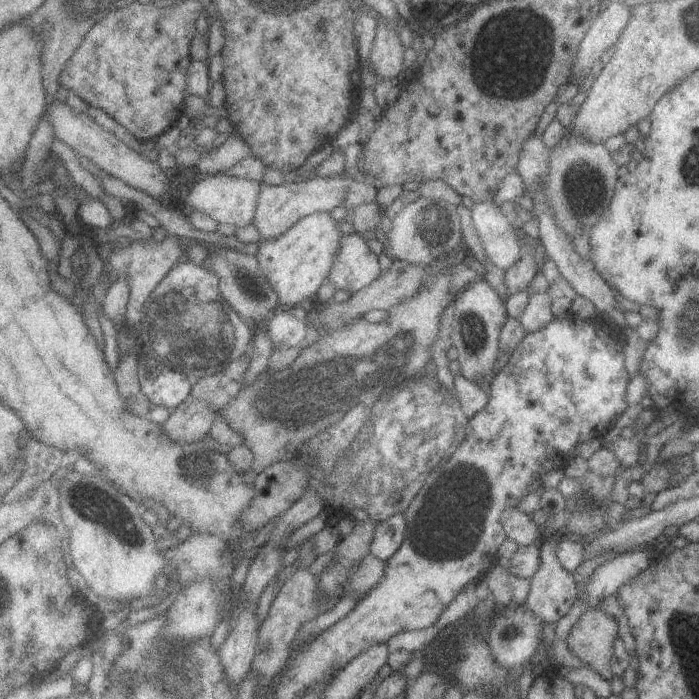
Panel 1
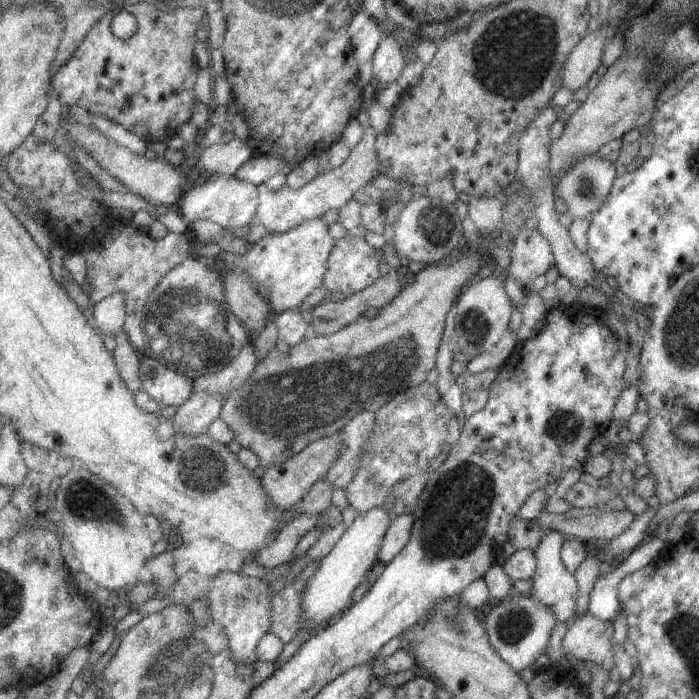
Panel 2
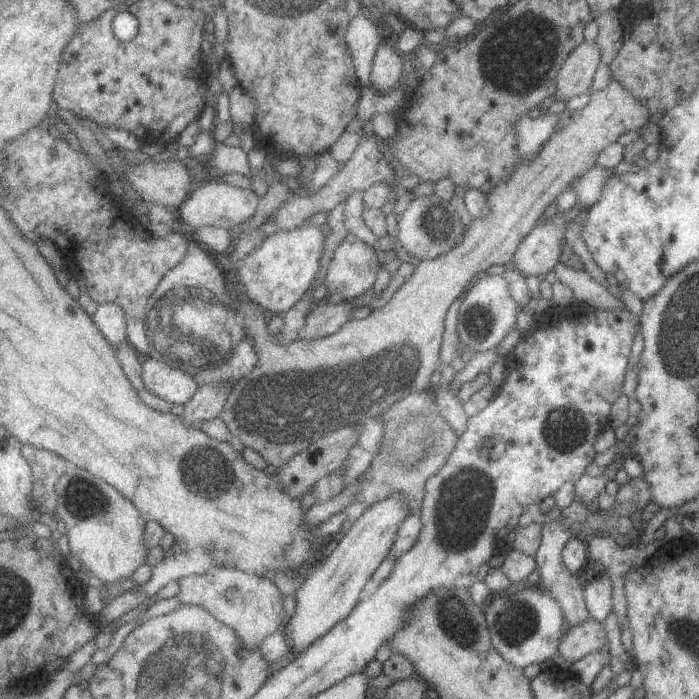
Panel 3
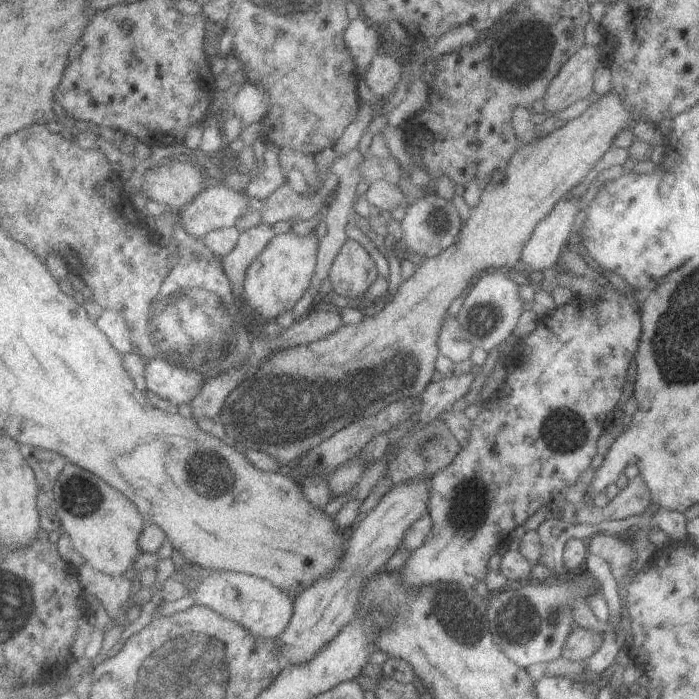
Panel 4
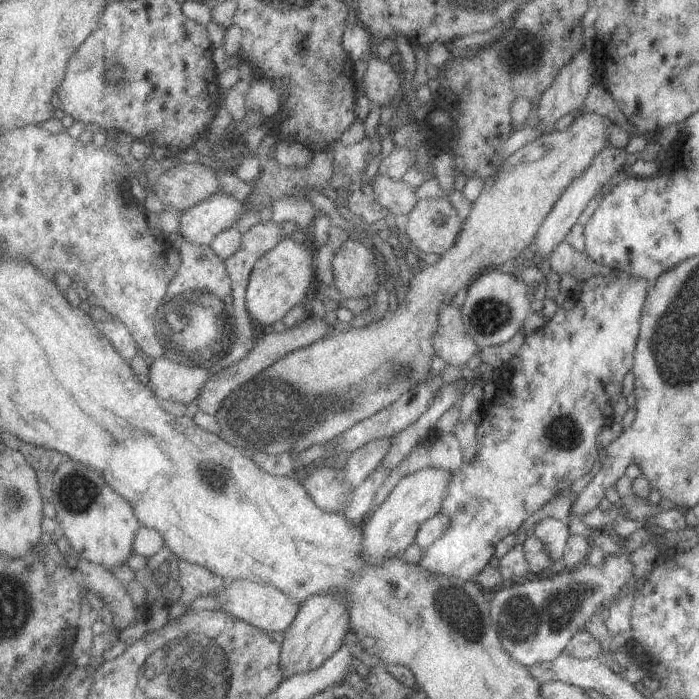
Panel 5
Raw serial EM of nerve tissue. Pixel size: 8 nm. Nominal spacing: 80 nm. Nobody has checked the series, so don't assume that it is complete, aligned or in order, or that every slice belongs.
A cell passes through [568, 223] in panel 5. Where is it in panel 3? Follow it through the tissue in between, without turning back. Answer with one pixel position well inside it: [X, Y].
[541, 250]

